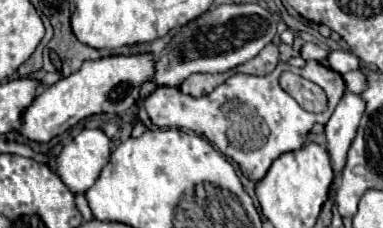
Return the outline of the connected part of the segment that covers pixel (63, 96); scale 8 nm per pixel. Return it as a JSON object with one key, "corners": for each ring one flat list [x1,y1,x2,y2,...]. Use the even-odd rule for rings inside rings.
{"corners":[[152,55,130,57,102,57,86,61,80,71,62,77,58,83,44,87,34,101,22,111,20,133,28,141,48,143,52,137,62,135,78,121,96,113,122,113,138,101,138,89,144,81,152,81,154,59]]}

